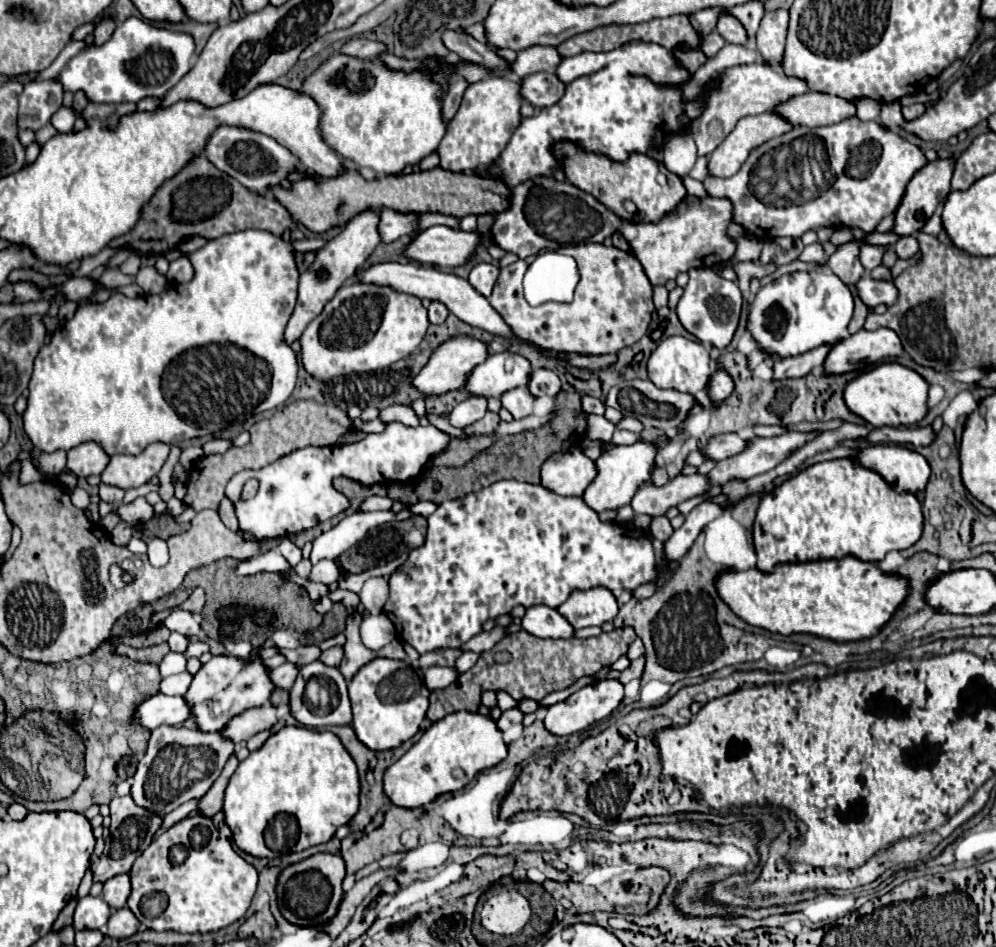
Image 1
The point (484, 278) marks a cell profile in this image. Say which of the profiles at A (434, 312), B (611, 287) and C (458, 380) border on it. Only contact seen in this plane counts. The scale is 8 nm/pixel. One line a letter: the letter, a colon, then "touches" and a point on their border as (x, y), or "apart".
A: apart
B: touches (494, 283)
C: apart

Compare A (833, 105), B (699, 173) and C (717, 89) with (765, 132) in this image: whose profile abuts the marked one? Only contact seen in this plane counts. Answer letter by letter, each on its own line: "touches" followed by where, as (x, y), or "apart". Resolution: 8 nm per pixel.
A: touches (783, 118)
B: touches (707, 165)
C: touches (735, 126)

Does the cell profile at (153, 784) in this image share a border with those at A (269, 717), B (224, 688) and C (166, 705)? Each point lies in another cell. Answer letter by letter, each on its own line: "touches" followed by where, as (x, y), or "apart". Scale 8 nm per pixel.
A: touches (228, 738)
B: touches (209, 731)
C: touches (165, 724)

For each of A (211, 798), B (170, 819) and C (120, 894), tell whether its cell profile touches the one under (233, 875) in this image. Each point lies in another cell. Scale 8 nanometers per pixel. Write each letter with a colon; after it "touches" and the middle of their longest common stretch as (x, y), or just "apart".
A: touches (204, 817)
B: touches (177, 822)
C: touches (130, 888)

